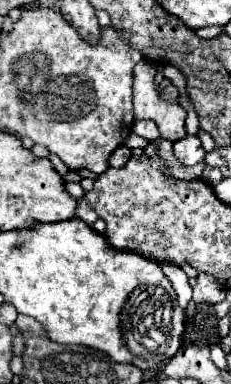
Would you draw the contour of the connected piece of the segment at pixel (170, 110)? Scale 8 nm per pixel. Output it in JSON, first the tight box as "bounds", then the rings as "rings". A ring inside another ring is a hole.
{"bounds":[134,58,186,142],"rings":[[[142,58],[134,68],[134,116],[136,120],[150,118],[158,124],[160,136],[164,140],[176,142],[186,136],[186,110],[176,102],[166,102],[160,98],[158,84],[154,76],[158,66]]]}

